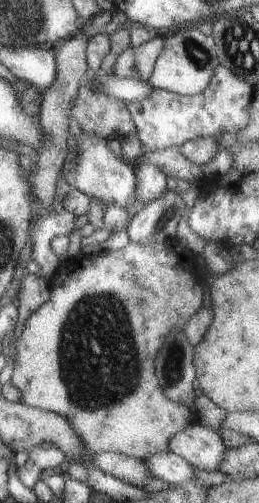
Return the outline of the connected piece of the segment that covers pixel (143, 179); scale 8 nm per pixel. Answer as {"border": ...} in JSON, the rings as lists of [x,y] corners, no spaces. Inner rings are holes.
{"border":[[[140,163],[136,167],[136,188],[135,188],[135,201],[137,206],[135,208],[129,208],[128,206],[124,209],[130,209],[129,213],[134,214],[140,205],[150,202],[151,200],[157,199],[164,191],[167,191],[167,179],[168,177],[157,167],[150,163]]]}

